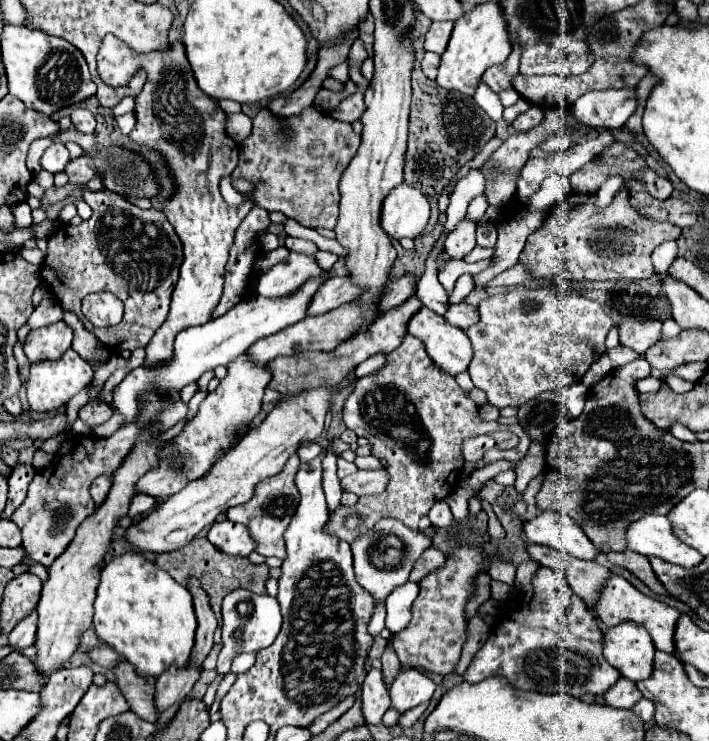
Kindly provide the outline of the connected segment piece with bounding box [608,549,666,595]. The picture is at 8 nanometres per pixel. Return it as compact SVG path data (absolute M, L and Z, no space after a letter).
M610 551L608 553L608 561L614 563L614 565L620 565L624 569L628 569L630 573L634 573L642 583L646 583L654 593L658 595L664 595L666 589L662 587L662 583L658 581L658 577L654 577L654 571L650 567L650 561L648 557L640 555L640 553L634 553L634 551L622 551L622 553L614 553Z

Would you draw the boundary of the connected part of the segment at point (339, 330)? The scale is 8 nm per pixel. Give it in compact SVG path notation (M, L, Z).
M346 305L340 309L334 309L326 315L320 317L306 317L290 327L284 327L282 331L262 337L258 339L254 345L248 347L246 357L250 361L254 361L256 365L266 365L268 361L272 361L278 355L296 355L300 351L334 351L338 343L342 343L344 339L348 339L358 327L362 325L362 317L356 305Z

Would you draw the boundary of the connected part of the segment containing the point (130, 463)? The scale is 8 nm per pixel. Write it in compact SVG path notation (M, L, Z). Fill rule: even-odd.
M160 433L138 439L136 449L116 469L112 489L110 489L106 501L88 519L82 521L72 543L50 565L50 579L44 583L42 597L36 607L38 629L36 629L36 643L34 643L34 647L36 647L34 667L44 677L64 669L64 663L76 651L78 633L82 633L84 629L88 629L92 625L92 605L94 605L94 597L96 597L98 577L100 577L96 567L104 561L116 521L128 513L130 499L136 495L136 489L134 489L136 479L140 479L152 465L156 465L156 449L160 449Z

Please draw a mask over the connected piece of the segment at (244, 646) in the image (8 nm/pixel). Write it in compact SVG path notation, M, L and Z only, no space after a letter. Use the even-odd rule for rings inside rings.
M234 589L230 591L224 601L222 601L222 651L218 655L218 673L228 673L230 671L230 663L236 655L240 653L256 653L268 645L274 643L278 631L280 631L280 625L282 625L282 615L280 615L280 605L278 605L278 599L268 595L268 593L262 593L262 595L256 595L248 589ZM240 601L252 601L254 603L254 611L252 615L248 617L242 617L238 611L236 611L236 605Z

